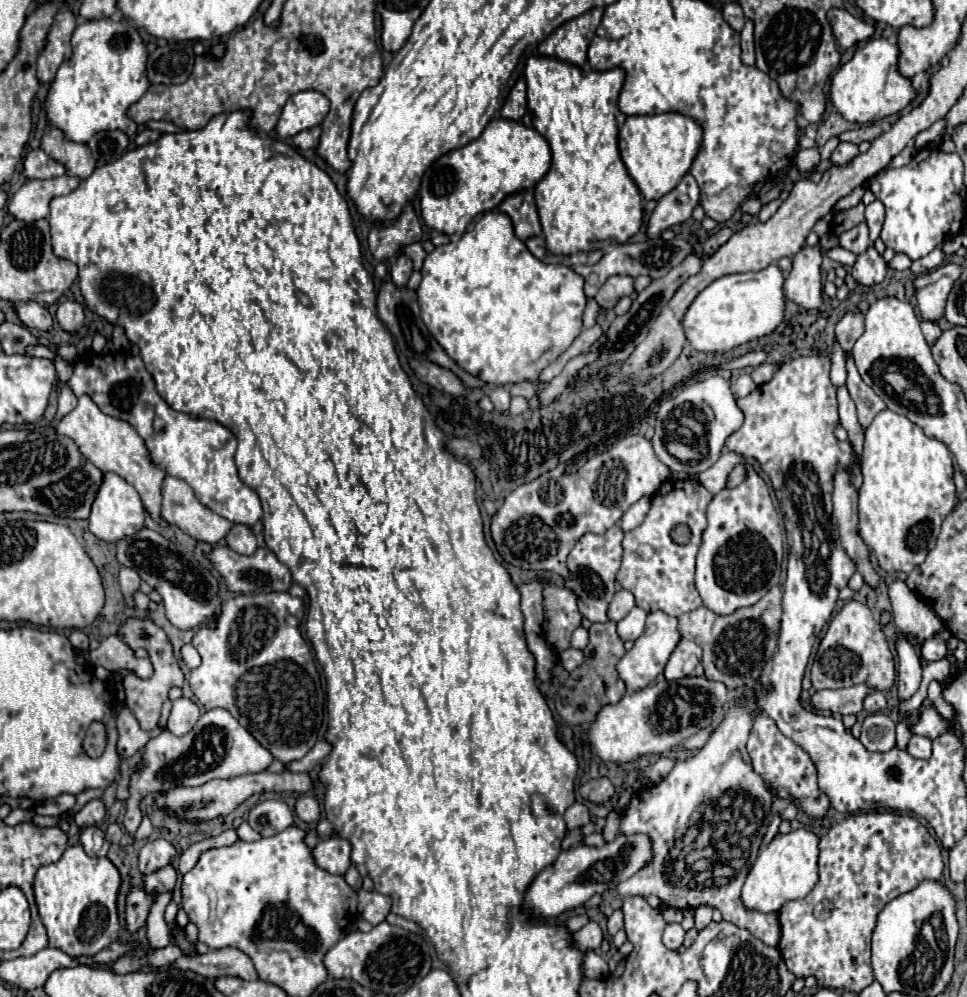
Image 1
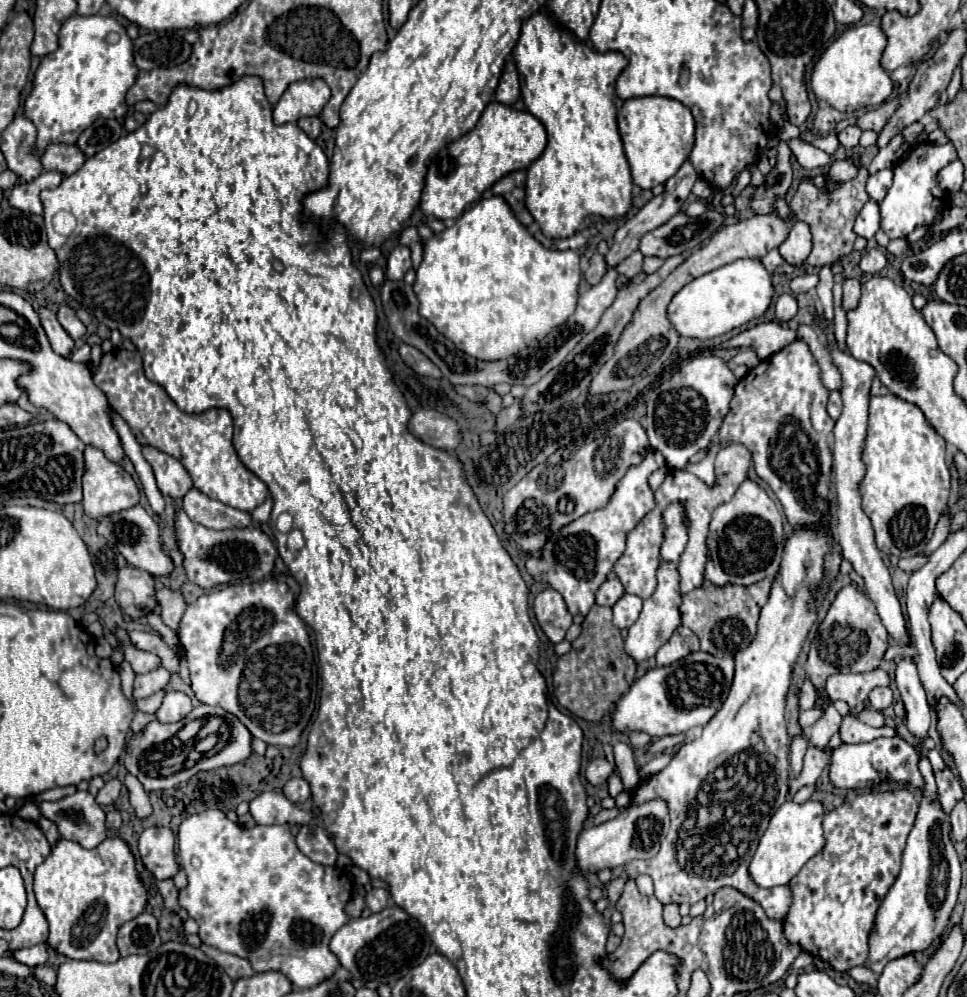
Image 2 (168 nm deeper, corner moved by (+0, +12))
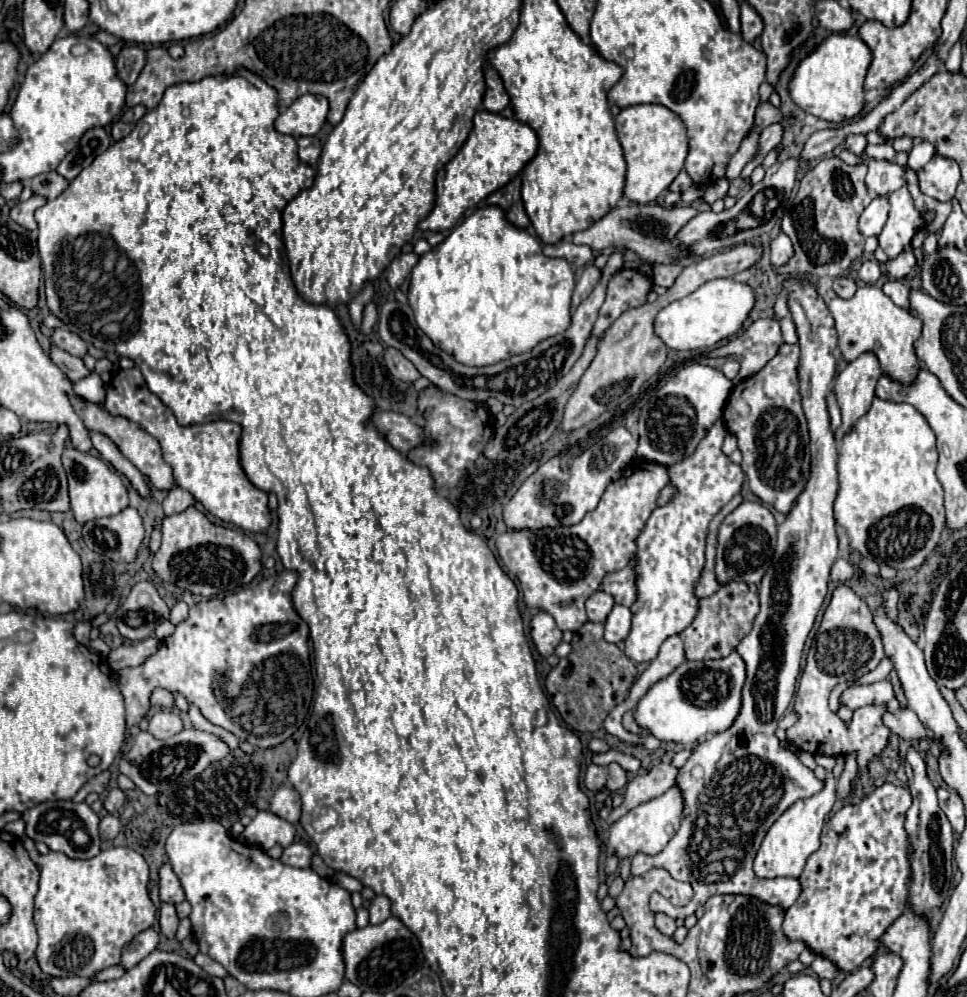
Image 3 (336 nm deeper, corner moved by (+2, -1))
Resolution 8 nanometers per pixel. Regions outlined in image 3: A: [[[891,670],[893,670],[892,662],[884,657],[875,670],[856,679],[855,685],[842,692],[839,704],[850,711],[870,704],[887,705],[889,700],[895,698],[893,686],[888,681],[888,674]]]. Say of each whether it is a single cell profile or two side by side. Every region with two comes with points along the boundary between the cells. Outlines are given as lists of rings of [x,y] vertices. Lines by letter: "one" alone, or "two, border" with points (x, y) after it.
A: two, border (887, 679), (871, 683), (855, 685)

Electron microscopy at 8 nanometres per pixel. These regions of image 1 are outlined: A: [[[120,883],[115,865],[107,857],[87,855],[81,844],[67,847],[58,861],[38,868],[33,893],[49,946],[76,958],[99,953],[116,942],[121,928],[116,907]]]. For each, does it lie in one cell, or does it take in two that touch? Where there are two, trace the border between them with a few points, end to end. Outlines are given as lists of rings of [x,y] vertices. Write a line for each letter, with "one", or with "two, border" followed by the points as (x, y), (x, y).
A: one

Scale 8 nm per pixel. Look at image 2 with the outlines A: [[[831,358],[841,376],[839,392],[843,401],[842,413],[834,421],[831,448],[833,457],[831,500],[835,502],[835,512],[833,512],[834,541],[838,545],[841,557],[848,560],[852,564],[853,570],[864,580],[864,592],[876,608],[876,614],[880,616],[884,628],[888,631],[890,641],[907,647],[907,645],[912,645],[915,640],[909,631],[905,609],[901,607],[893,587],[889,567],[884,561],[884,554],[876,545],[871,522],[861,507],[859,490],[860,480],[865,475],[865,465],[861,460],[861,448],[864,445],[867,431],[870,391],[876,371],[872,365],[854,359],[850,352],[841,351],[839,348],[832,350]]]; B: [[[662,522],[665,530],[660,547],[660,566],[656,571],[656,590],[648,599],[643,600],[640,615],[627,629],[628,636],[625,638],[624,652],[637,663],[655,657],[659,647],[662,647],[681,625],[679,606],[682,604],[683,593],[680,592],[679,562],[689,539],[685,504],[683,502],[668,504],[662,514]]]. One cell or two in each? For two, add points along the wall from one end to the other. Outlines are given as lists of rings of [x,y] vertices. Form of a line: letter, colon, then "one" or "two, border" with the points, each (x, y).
A: one
B: one

